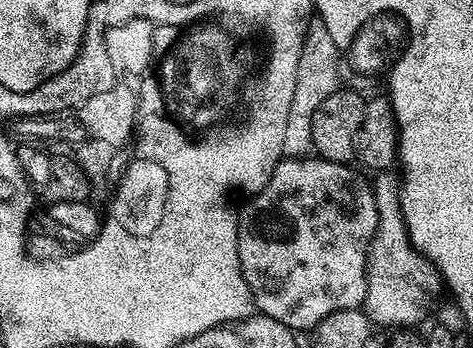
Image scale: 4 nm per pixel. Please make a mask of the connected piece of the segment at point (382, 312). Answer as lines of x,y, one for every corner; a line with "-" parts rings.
381,174
372,181
375,210
377,211
377,229
373,239
369,242
369,250
365,254
365,303
363,310
374,325
389,328
388,330
401,330
406,326
417,326
421,319
433,308
437,295
443,292
441,273
433,267
430,260
425,259
420,252
416,252
407,234
407,226
401,214
401,194
399,180
396,175

